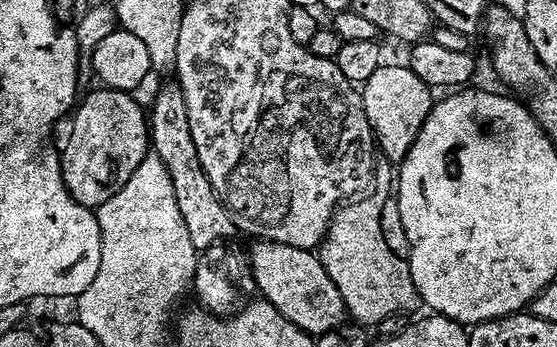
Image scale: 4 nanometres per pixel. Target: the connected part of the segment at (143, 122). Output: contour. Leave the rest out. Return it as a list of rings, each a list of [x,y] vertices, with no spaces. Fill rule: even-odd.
[[[99,89],[90,91],[84,103],[82,98],[75,107],[71,115],[72,131],[60,150],[62,180],[75,202],[89,208],[99,208],[127,180],[145,157],[150,142],[150,122],[145,107],[143,110],[129,91]]]

